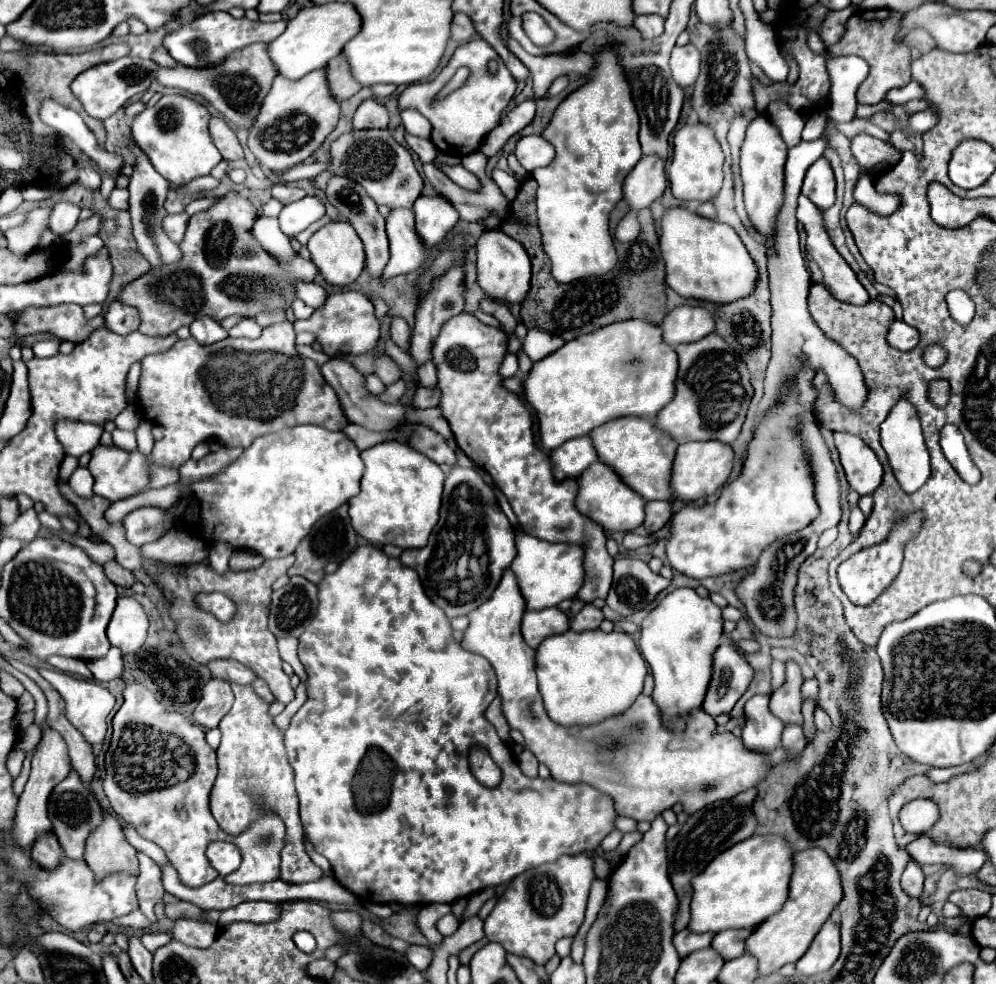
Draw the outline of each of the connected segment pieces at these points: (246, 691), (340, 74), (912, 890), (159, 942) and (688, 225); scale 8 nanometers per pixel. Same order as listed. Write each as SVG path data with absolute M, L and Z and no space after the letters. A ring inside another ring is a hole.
M230 683L234 691L234 705L228 711L228 715L220 721L220 731L222 731L222 743L218 747L218 779L214 783L212 795L210 795L210 809L212 815L218 819L218 825L230 833L230 835L240 835L250 827L250 819L260 819L268 811L280 815L280 819L286 825L286 837L284 837L284 847L280 851L280 879L286 883L306 883L322 877L322 871L310 861L310 857L304 851L304 829L300 823L298 815L298 797L294 791L294 771L288 763L286 747L284 747L284 731L280 731L272 717L268 715L268 703L264 703L254 691L252 685L240 687L238 683Z
M338 55L328 63L328 81L330 81L330 91L338 101L350 99L354 93L358 93L362 87L356 83L348 59L344 55Z
M910 859L910 863L906 865L906 869L902 873L902 889L912 897L920 897L922 883L924 883L924 873L922 873L920 865L914 859Z
M158 931L158 933L144 933L140 939L142 939L142 943L146 945L146 949L154 953L158 947L166 945L166 943L172 939L172 933L166 933L166 931Z
M684 207L666 209L662 217L660 249L666 265L666 283L682 297L732 303L754 291L756 265L730 225L710 221Z

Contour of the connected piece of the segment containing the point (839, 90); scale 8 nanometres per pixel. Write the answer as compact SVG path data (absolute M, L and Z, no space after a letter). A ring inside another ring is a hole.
M836 57L828 59L828 73L832 81L830 107L826 113L832 121L844 123L856 117L856 89L868 75L868 63L860 57Z

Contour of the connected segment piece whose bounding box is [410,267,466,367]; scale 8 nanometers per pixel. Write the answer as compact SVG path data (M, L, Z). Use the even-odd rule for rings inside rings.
M452 267L444 277L436 279L434 281L434 287L432 287L432 293L426 295L424 303L420 303L418 311L416 311L416 323L414 323L414 329L412 329L412 339L410 339L410 355L416 363L416 367L422 367L426 361L432 359L432 343L436 341L436 335L440 333L440 327L454 315L462 313L464 309L464 275Z

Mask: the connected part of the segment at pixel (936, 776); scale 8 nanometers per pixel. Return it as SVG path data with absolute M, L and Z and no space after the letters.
M969 763L968 765L964 764L951 768L943 768L943 769L931 768L926 773L926 775L930 780L932 780L932 782L940 783L940 782L948 781L951 777L957 774L965 773L972 769L975 769L976 767L977 766L974 763Z

